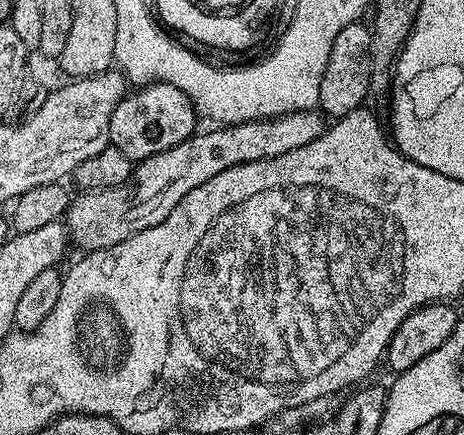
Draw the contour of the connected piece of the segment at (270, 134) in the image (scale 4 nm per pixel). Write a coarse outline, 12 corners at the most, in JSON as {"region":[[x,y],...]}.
{"region":[[313,110],[216,126],[64,213],[84,252],[158,226],[230,166],[322,136]]}

